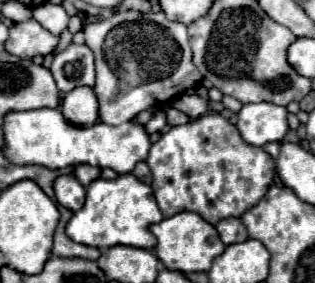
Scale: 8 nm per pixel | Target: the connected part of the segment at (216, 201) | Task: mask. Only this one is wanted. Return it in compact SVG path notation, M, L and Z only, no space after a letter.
M206 113L186 125L172 127L150 147L146 163L152 171L154 197L164 217L192 211L210 225L226 217L240 217L254 207L272 185L276 173L276 161L262 147L248 145L220 113Z

